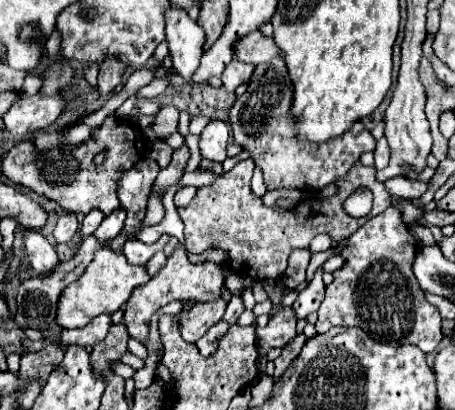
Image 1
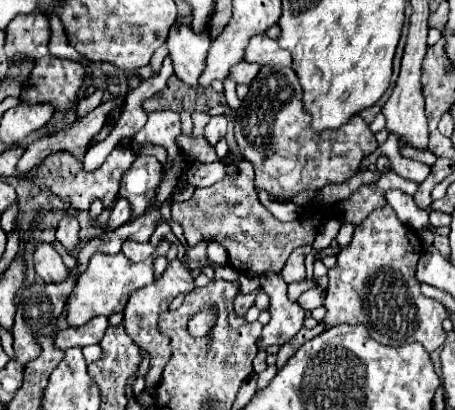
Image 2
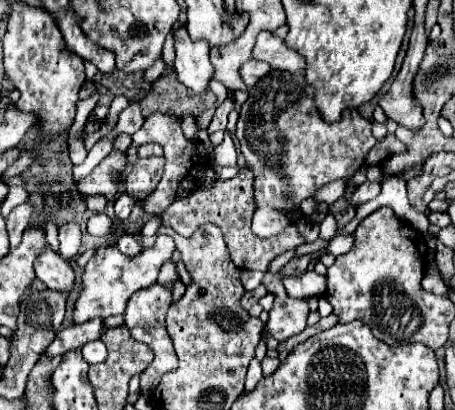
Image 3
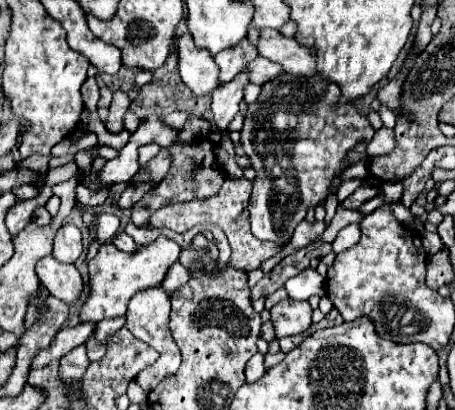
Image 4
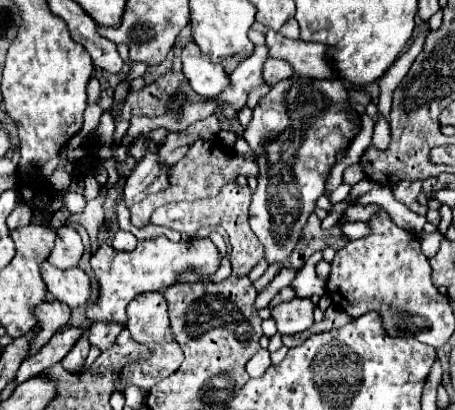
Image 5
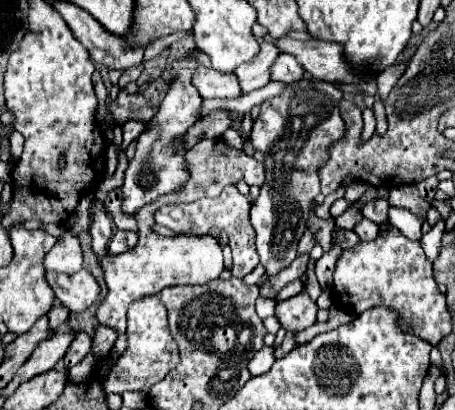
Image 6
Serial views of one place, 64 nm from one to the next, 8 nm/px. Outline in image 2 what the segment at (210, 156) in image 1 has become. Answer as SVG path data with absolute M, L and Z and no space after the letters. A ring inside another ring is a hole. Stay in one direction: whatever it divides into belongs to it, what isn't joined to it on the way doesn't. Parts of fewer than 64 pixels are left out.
M224 114L210 118L210 122L204 128L204 138L210 146L216 146L226 136L226 124L228 124L228 120L226 120Z

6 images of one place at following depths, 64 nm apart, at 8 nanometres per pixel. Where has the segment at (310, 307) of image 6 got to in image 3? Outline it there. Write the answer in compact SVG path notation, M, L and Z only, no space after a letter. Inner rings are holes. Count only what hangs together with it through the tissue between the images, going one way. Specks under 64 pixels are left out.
M266 272L262 284L268 292L274 294L274 306L270 310L270 320L266 324L266 332L278 342L288 340L290 336L300 334L306 328L308 318L308 302L292 300L282 286L278 286L278 274Z

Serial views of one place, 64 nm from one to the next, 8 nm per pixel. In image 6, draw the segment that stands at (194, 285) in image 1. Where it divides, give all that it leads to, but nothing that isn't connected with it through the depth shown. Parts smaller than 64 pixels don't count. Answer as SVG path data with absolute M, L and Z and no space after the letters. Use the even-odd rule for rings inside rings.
M158 296L140 298L130 304L126 334L128 334L128 350L126 354L120 356L110 376L104 380L104 390L116 392L116 394L122 394L126 390L148 392L150 386L160 382L180 362L178 344L174 342L170 328L168 328L166 308Z

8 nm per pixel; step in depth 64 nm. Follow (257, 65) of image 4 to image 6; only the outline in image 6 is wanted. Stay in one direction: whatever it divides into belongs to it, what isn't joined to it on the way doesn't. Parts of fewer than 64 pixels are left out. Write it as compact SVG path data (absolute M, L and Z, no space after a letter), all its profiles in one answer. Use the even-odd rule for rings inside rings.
M280 54L280 56L276 58L276 64L272 64L270 80L292 84L292 82L300 80L302 76L304 76L304 70L302 70L300 64L296 62L296 58L290 56L290 54Z

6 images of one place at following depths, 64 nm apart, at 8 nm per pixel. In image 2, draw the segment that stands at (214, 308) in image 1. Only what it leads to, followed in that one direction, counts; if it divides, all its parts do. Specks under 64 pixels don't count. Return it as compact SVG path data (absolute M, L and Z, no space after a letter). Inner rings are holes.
M204 308L204 312L198 312L192 320L188 320L188 332L192 332L192 336L206 336L212 324L216 324L216 310Z

